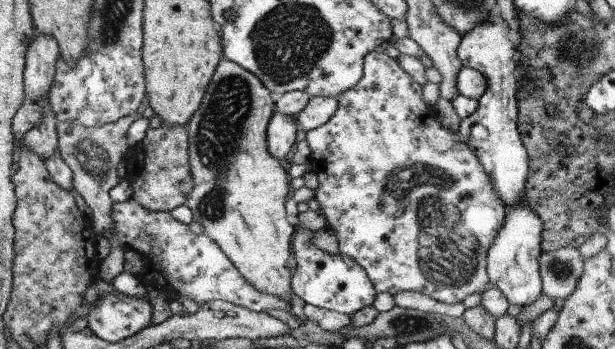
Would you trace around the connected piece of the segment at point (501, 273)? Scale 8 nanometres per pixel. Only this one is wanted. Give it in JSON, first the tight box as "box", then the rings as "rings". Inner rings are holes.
{"box":[486,195,543,307],"rings":[[[526,195],[512,207],[505,207],[506,219],[504,225],[490,245],[486,257],[489,281],[504,293],[509,305],[516,304],[522,307],[529,305],[543,291],[539,271],[540,241],[542,241],[542,223],[539,216],[528,207]]]}

